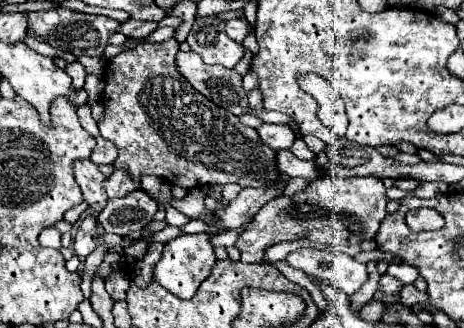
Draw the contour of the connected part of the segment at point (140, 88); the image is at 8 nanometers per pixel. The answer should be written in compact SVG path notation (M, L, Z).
M174 38L152 44L140 42L136 48L114 56L106 70L104 86L104 114L98 122L100 136L114 142L118 148L116 164L132 174L132 180L140 184L142 174L156 176L182 188L200 188L206 184L230 184L236 182L242 188L266 186L278 178L278 168L274 162L276 150L266 146L254 128L242 126L238 116L222 110L198 90L194 90L176 70L174 58L178 52L178 42Z

